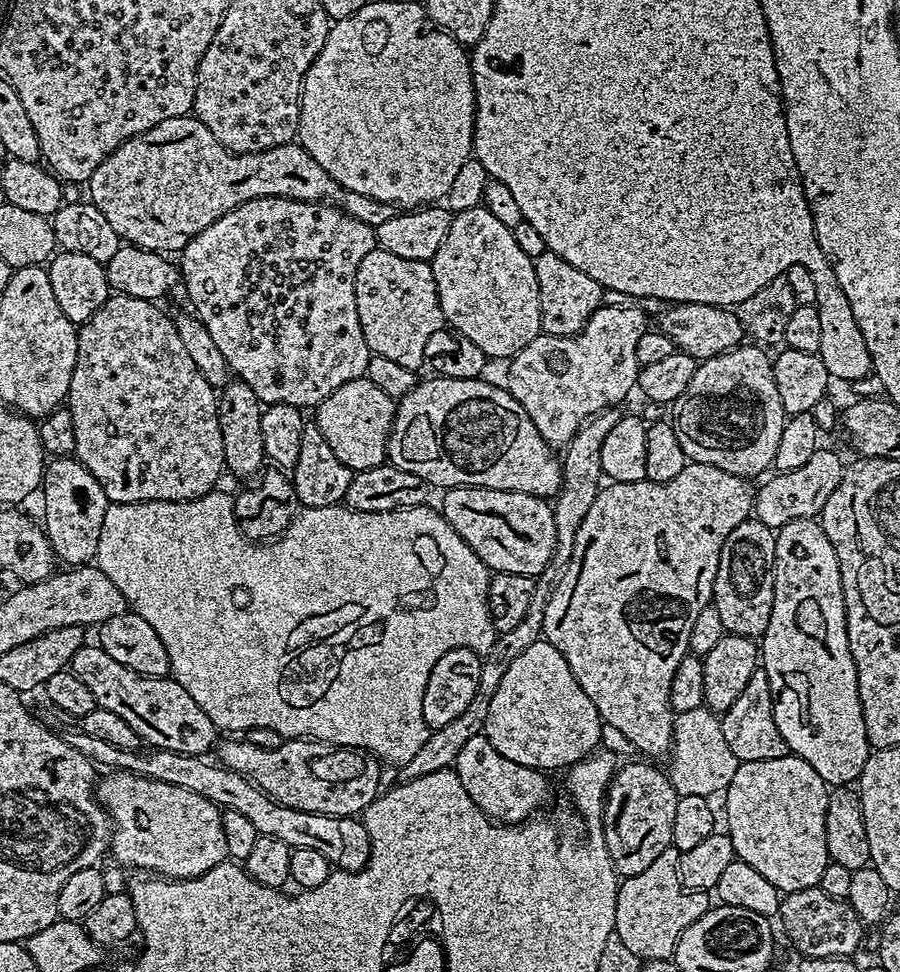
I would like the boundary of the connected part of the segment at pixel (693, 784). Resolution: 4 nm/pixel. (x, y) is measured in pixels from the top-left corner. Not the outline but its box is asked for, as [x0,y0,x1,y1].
[666,706,742,798]

